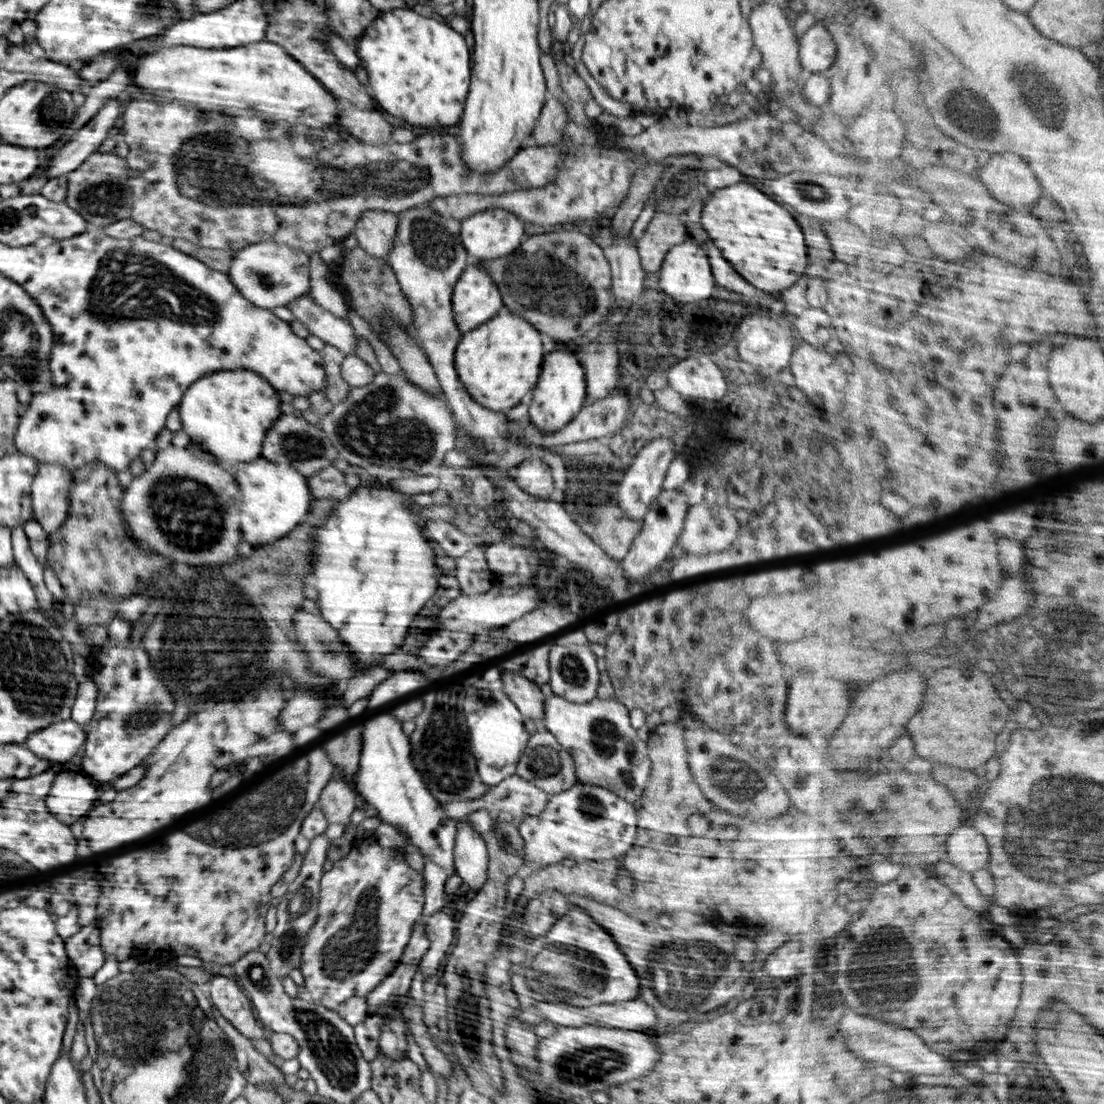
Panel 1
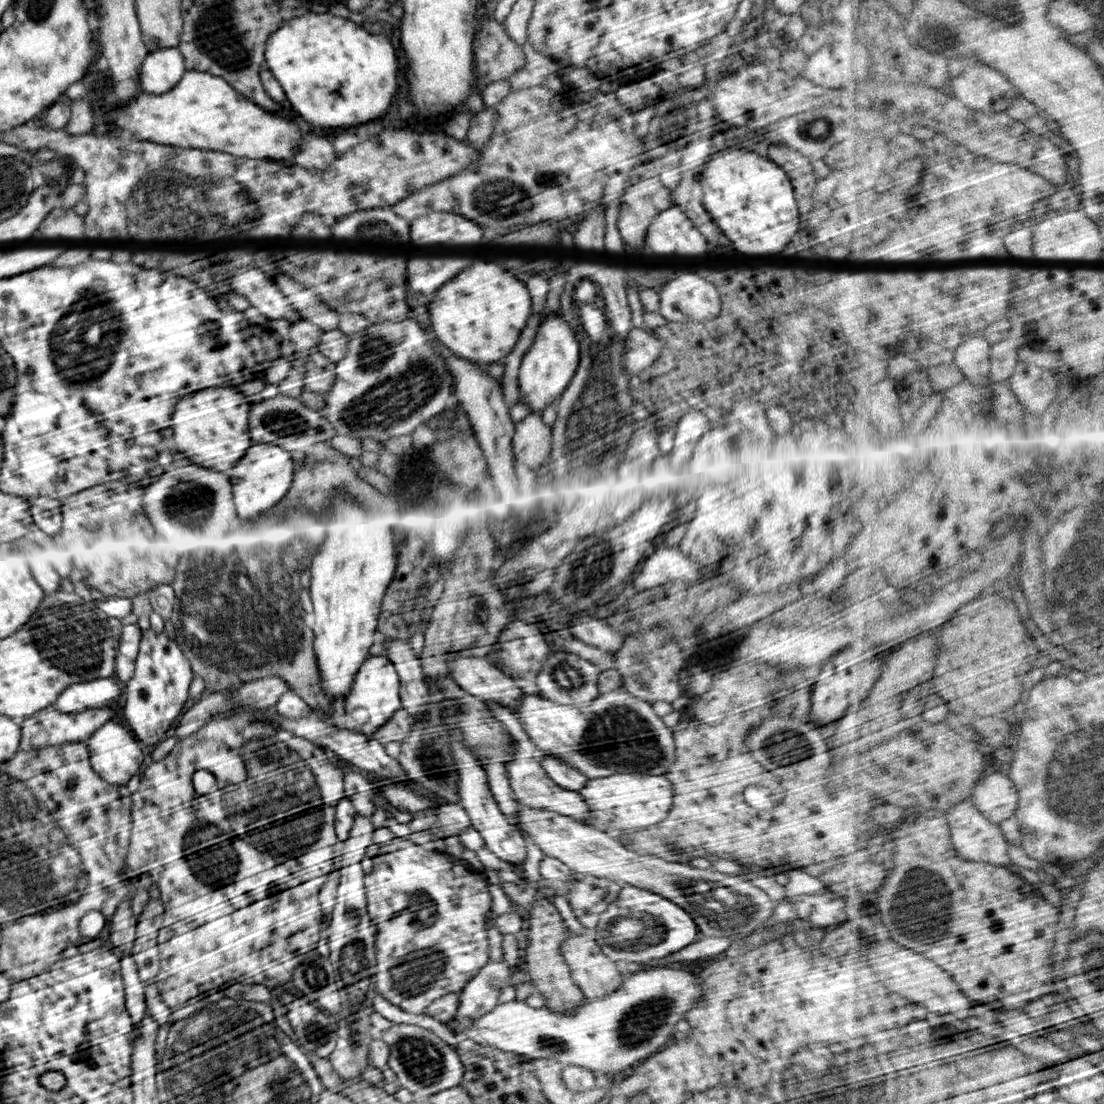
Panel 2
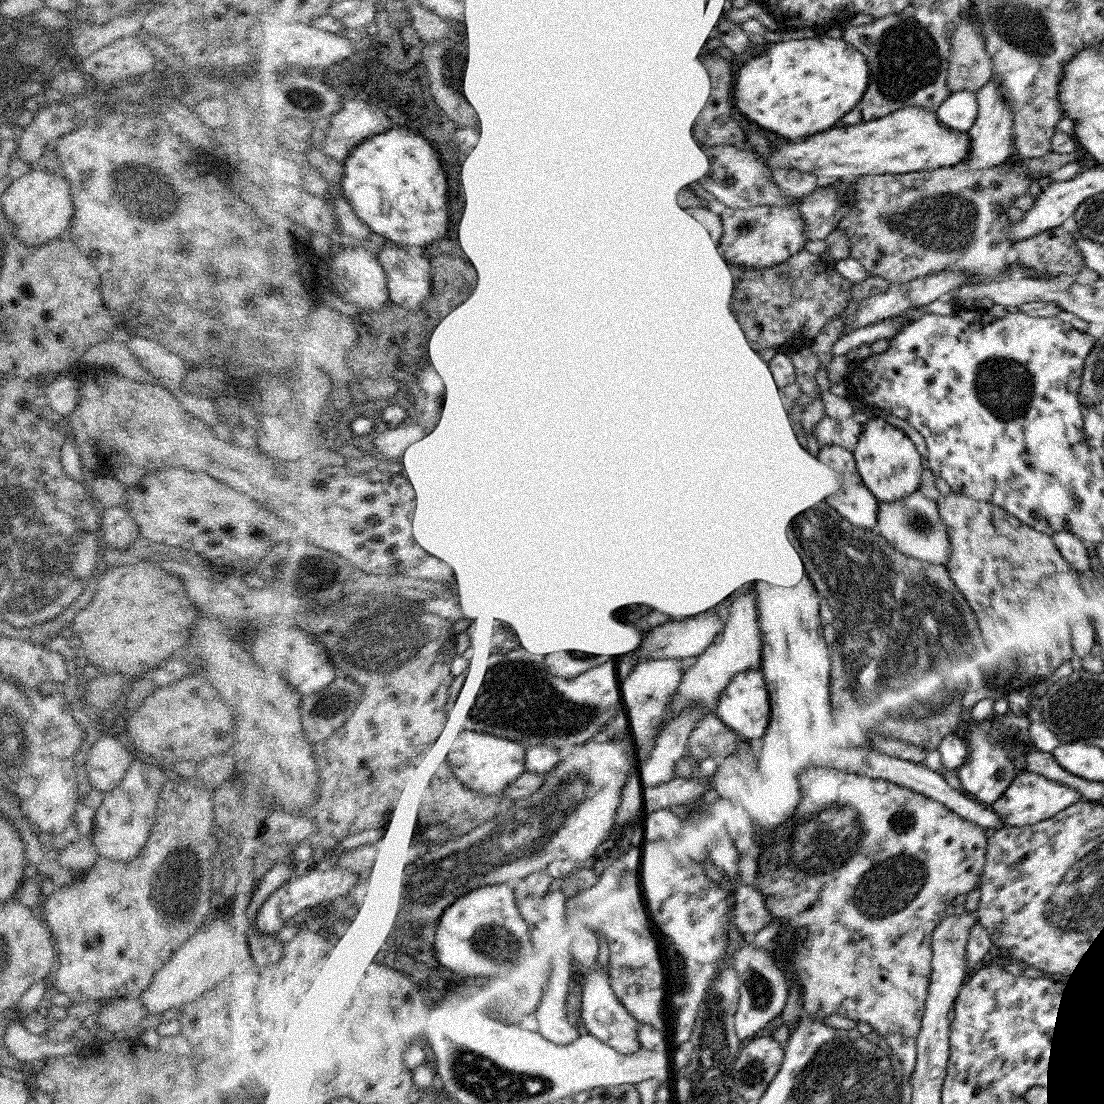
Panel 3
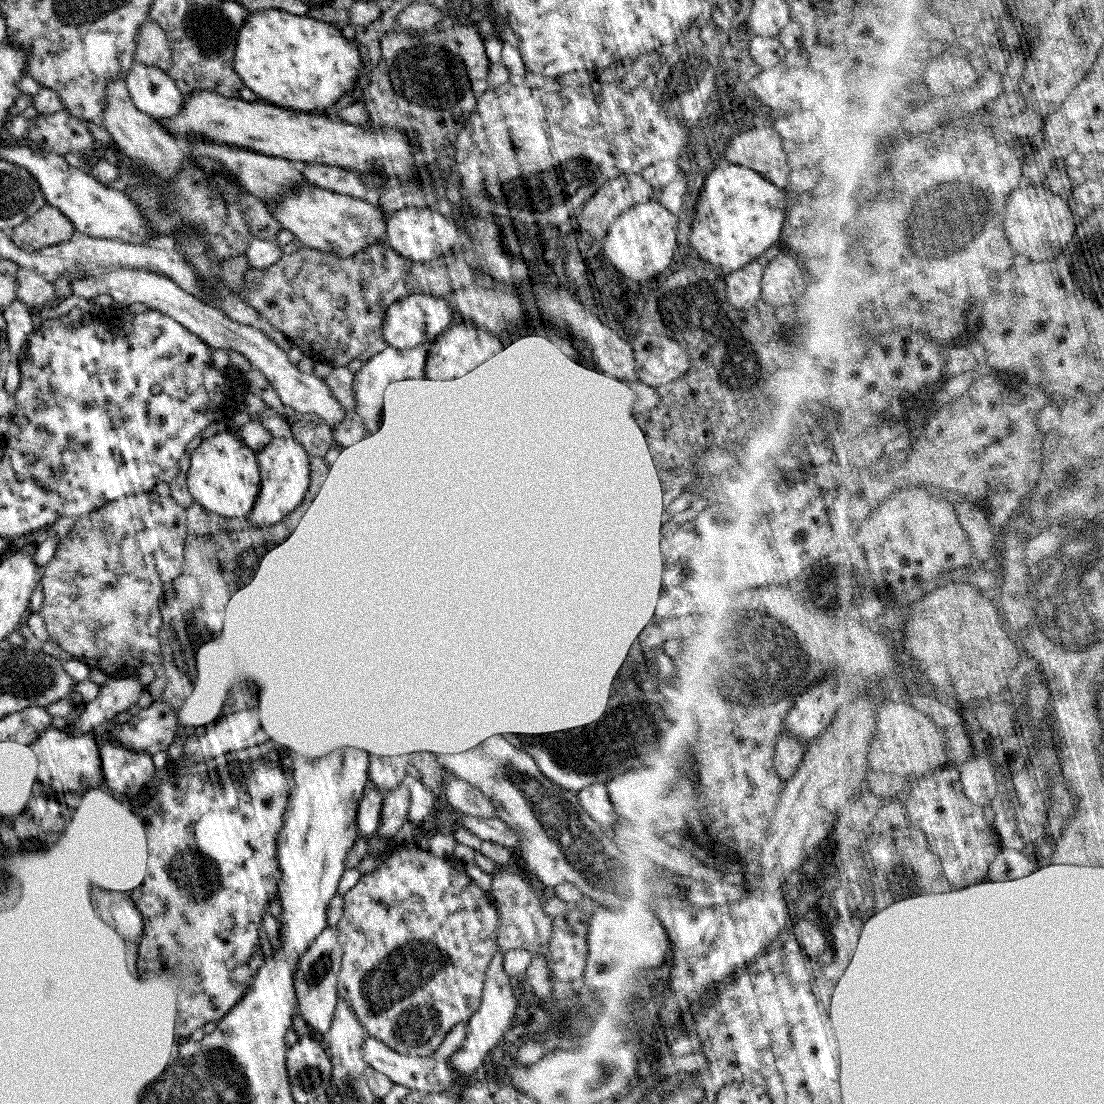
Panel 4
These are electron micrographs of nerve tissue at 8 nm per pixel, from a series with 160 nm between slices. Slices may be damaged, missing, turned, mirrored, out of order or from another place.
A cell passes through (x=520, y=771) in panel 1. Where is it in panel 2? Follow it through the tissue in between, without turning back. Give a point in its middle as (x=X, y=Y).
(x=566, y=776)

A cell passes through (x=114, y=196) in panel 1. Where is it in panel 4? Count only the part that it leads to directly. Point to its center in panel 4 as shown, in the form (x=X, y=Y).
(x=50, y=227)

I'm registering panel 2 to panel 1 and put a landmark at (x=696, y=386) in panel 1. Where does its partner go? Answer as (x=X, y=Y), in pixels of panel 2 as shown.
(x=698, y=312)

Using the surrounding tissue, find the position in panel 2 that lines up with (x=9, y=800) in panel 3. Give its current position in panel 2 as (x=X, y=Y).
(x=1085, y=827)

